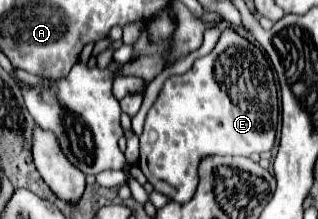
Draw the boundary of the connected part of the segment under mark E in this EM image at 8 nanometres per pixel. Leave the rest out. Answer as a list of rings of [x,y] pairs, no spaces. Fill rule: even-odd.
[[[225,28],[215,44],[215,48],[203,56],[203,58],[197,58],[193,68],[181,76],[169,76],[155,100],[155,104],[151,106],[151,110],[147,112],[147,118],[145,118],[145,126],[143,126],[143,134],[139,137],[139,160],[138,165],[148,182],[153,184],[153,188],[161,194],[165,194],[167,198],[175,200],[175,202],[189,202],[195,194],[195,188],[197,188],[197,162],[203,158],[203,156],[211,156],[211,154],[221,154],[221,156],[249,156],[253,152],[261,154],[261,152],[267,152],[273,148],[275,144],[275,130],[277,130],[277,122],[279,122],[279,100],[277,100],[277,88],[275,88],[275,78],[273,78],[273,70],[265,58],[265,54],[251,42],[247,42],[245,38],[241,38],[235,30],[231,28]]]

